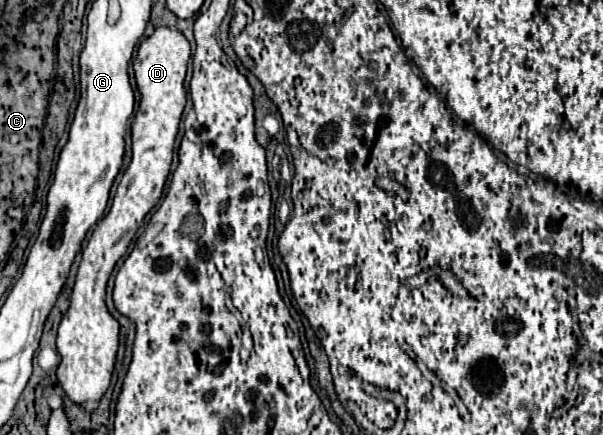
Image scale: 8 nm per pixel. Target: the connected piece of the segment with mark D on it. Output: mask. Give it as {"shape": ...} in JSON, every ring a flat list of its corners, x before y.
{"shape":[[157,27,153,35,139,45,137,51,133,71,141,101,131,125,131,163,117,185,109,213,97,223,93,235,87,241,77,271,71,305,61,319,57,333,57,351,61,355,57,379,67,397,75,403,97,403,111,383,119,343,119,323,107,311,105,287,115,263,125,255,145,215,157,205,163,193,163,185,171,169,173,143,177,137,181,113,187,103,183,79,189,57,189,41,181,31,171,27]]}

